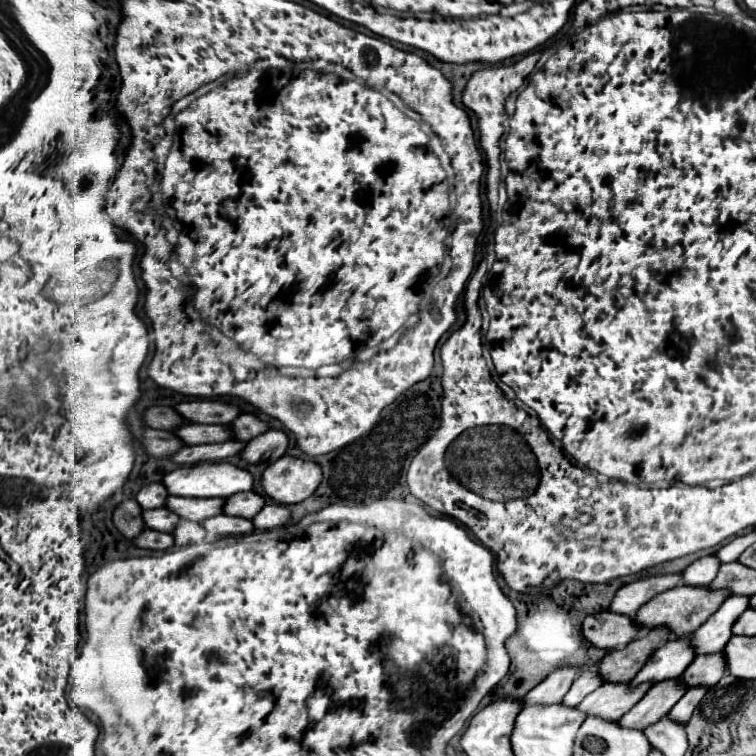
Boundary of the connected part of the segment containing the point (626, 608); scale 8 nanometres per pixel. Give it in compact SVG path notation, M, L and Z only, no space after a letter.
M661 574L661 576L651 576L651 578L643 578L643 580L625 584L615 594L609 610L617 614L627 614L633 618L637 610L643 604L647 604L653 596L669 588L675 588L679 584L681 584L681 574Z

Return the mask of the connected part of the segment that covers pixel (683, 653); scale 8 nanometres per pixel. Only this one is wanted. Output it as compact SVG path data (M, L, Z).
M671 638L661 648L653 652L653 658L639 670L631 680L633 684L641 682L661 682L677 678L693 662L693 650L689 650L689 638Z

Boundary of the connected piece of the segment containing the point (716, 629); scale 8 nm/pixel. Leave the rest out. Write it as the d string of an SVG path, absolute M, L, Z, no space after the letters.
M729 596L721 608L691 636L691 644L697 654L711 654L725 648L725 642L731 638L733 622L749 608L749 596Z

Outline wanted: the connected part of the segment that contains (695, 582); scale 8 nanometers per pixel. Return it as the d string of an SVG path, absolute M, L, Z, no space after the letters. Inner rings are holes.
M715 554L703 556L689 564L683 572L683 584L689 586L707 586L713 582L713 578L719 572L719 558Z

